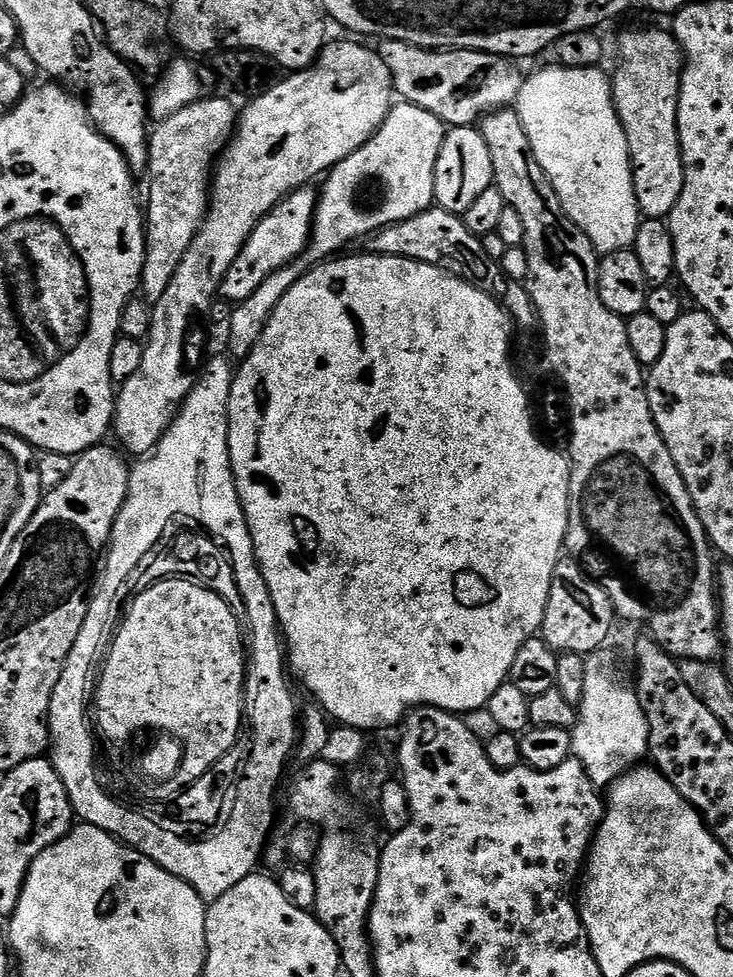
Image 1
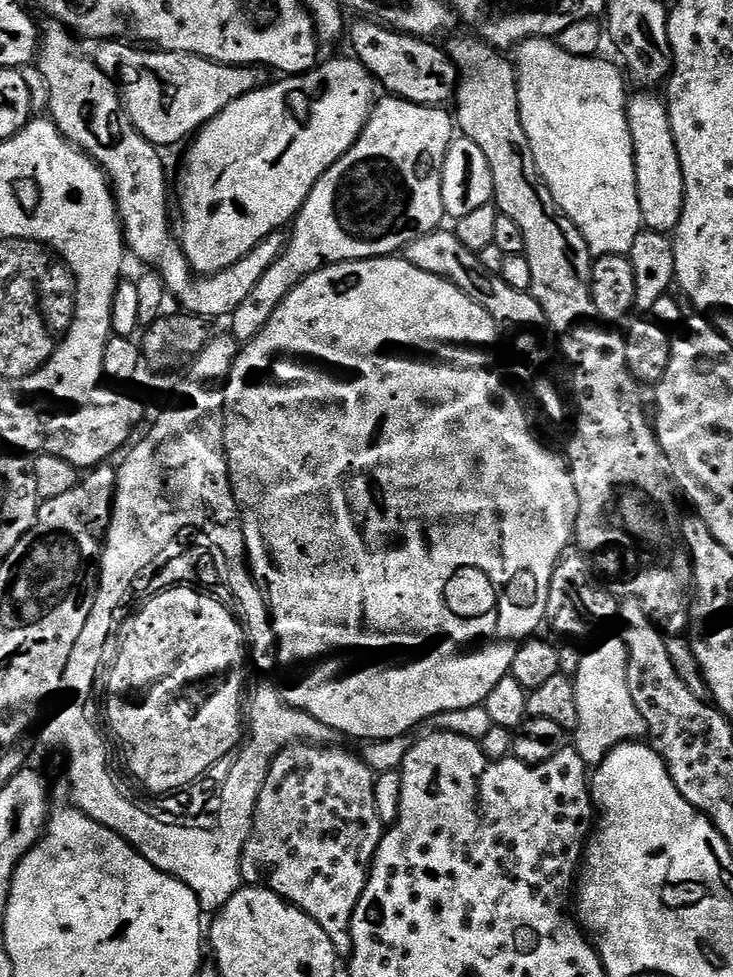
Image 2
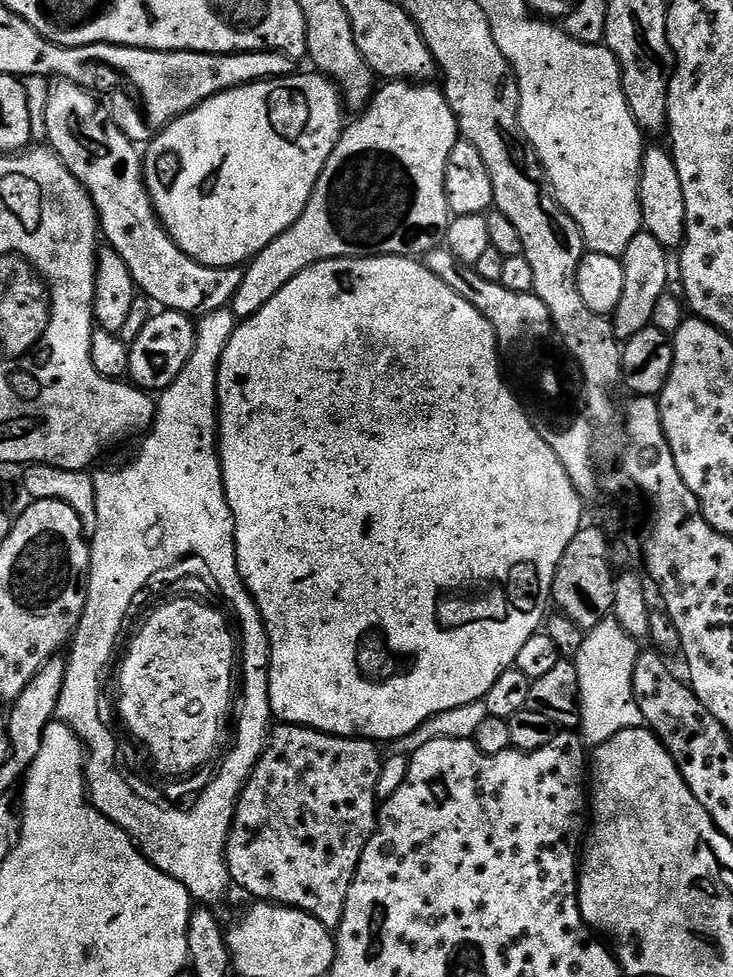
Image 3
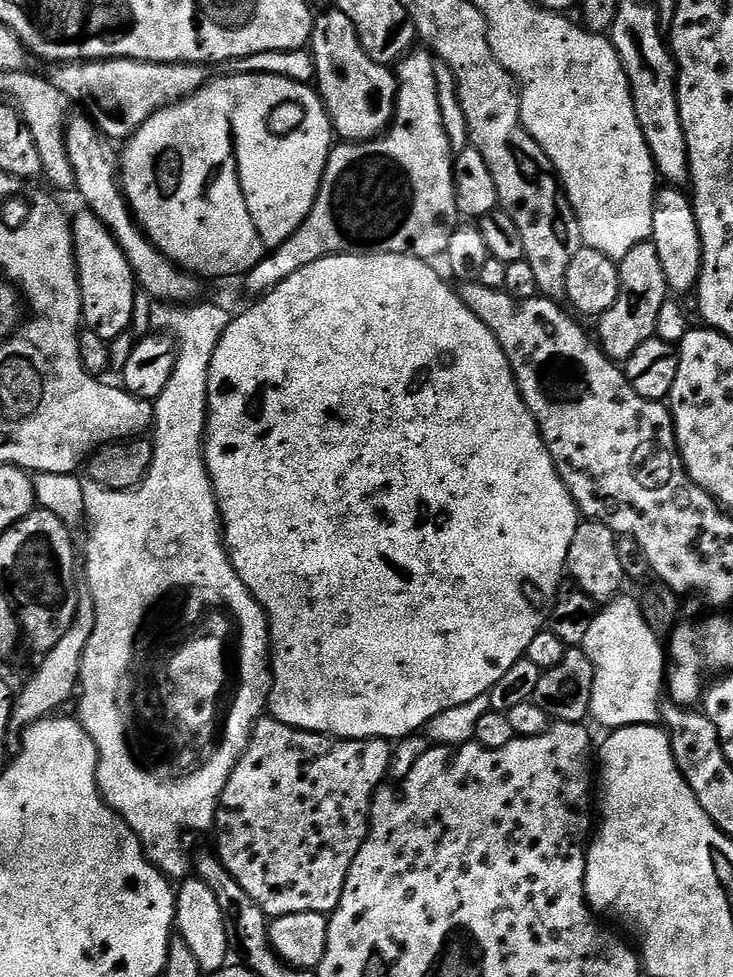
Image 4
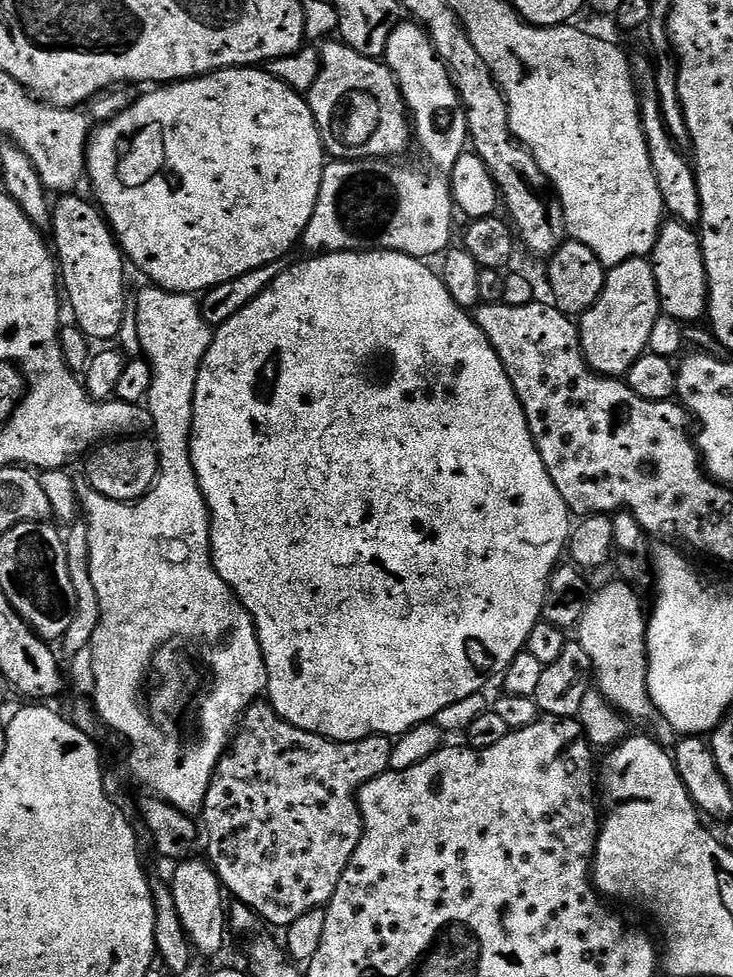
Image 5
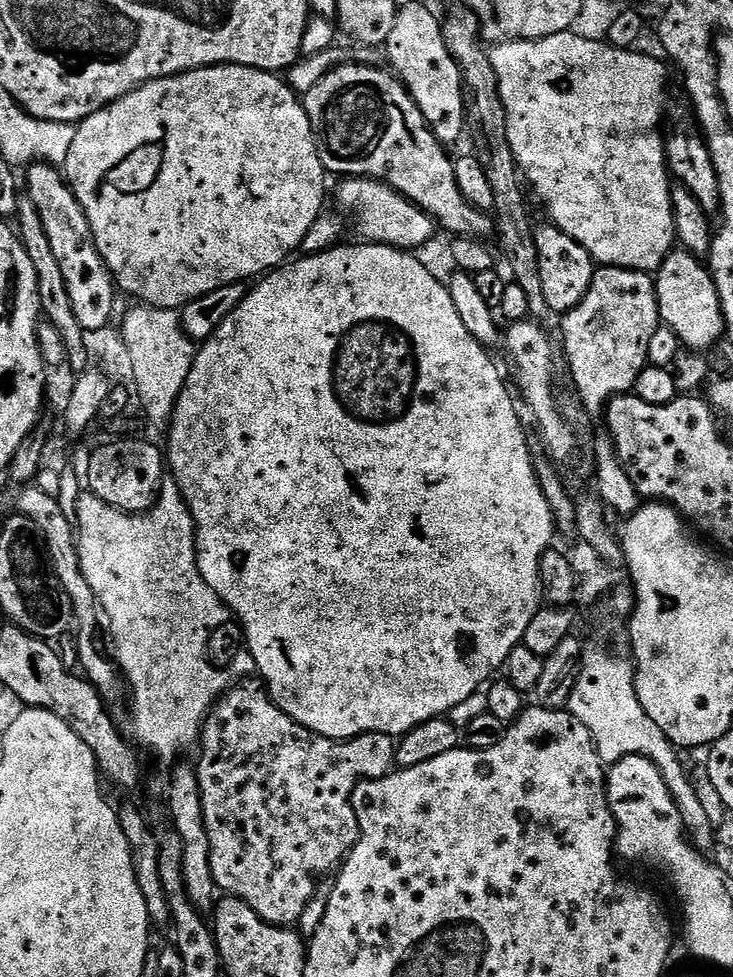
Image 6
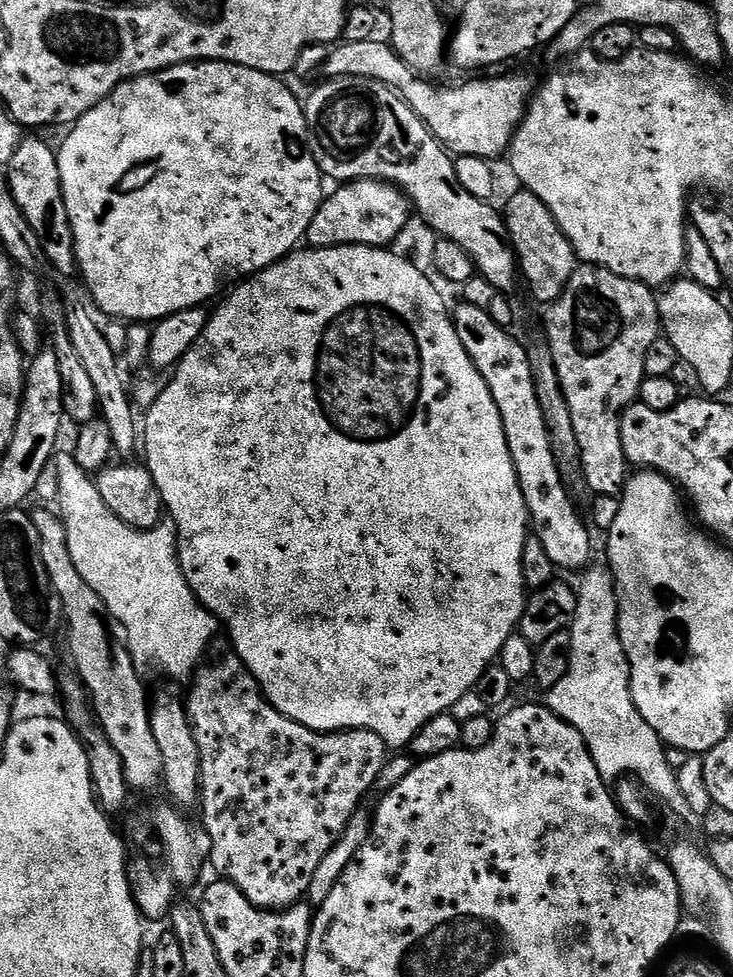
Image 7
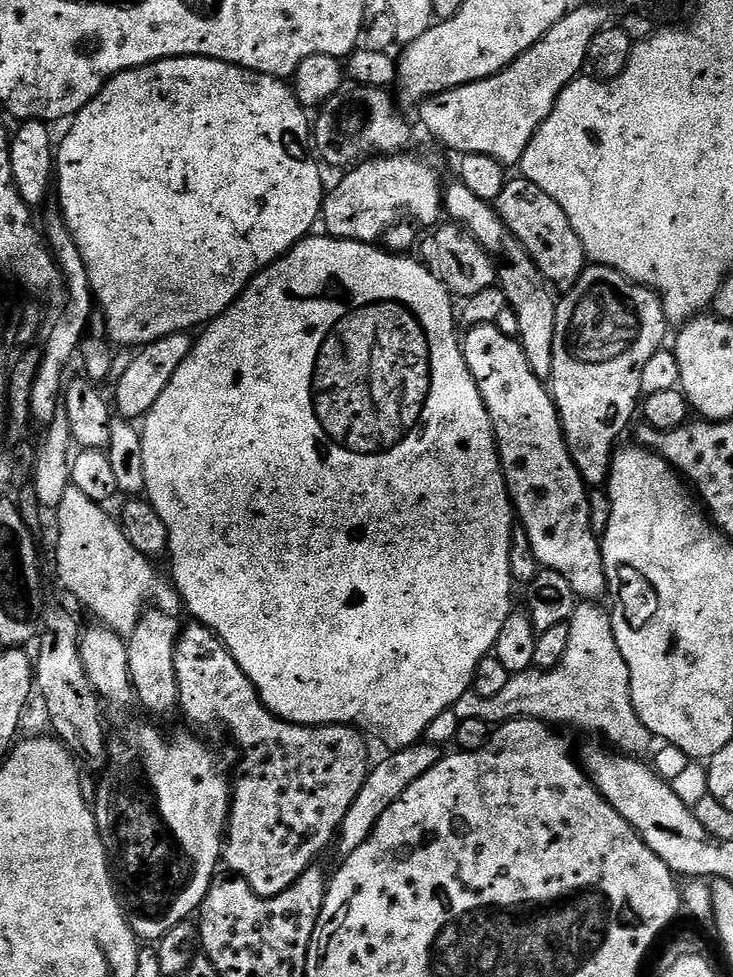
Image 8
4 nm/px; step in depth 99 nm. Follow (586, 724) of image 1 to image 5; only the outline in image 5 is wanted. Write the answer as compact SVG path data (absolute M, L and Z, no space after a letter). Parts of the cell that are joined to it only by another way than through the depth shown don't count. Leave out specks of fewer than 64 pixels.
M613 579L613 584L591 593L586 614L578 629L582 650L590 654L594 680L598 691L625 717L648 720L657 715L648 693L648 620L640 601L641 593L623 580Z

